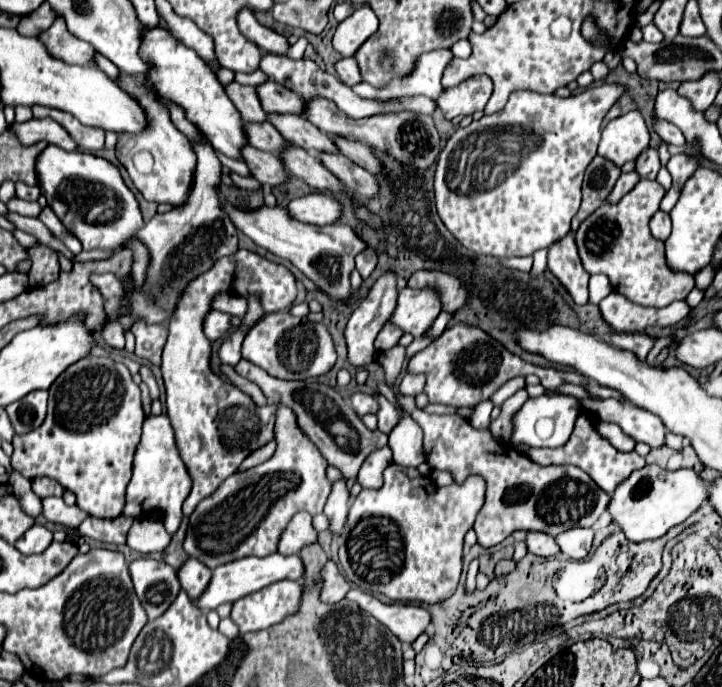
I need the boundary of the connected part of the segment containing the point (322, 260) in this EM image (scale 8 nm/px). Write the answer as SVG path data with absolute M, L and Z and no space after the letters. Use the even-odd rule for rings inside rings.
M221 196L221 206L229 214L231 222L247 234L257 246L267 248L269 252L293 262L309 280L315 282L315 286L325 292L333 302L341 304L347 302L353 294L351 290L351 272L355 270L355 256L365 248L365 242L343 224L327 224L327 226L311 226L297 220L291 220L287 216L287 208L283 206L263 206L255 212L241 212L231 208L225 198Z

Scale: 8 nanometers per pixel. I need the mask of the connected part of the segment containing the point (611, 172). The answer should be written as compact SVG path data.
M595 156L591 160L591 164L587 166L587 172L585 172L585 180L583 180L583 202L571 224L573 230L577 230L579 224L605 202L605 198L613 190L613 184L617 182L619 174L621 174L621 168L617 164L613 164L611 160L607 160L603 156Z

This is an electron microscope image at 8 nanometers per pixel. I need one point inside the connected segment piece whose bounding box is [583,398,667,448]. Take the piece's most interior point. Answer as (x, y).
(637, 423)

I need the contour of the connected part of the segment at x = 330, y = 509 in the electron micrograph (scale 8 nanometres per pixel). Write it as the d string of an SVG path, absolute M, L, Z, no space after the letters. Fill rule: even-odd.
M341 476L341 480L333 482L331 494L329 494L327 504L325 504L325 510L323 510L323 514L331 520L329 530L333 534L341 532L341 528L343 528L343 524L347 520L349 506L351 506L351 498L349 498L349 488L347 488L347 478Z

